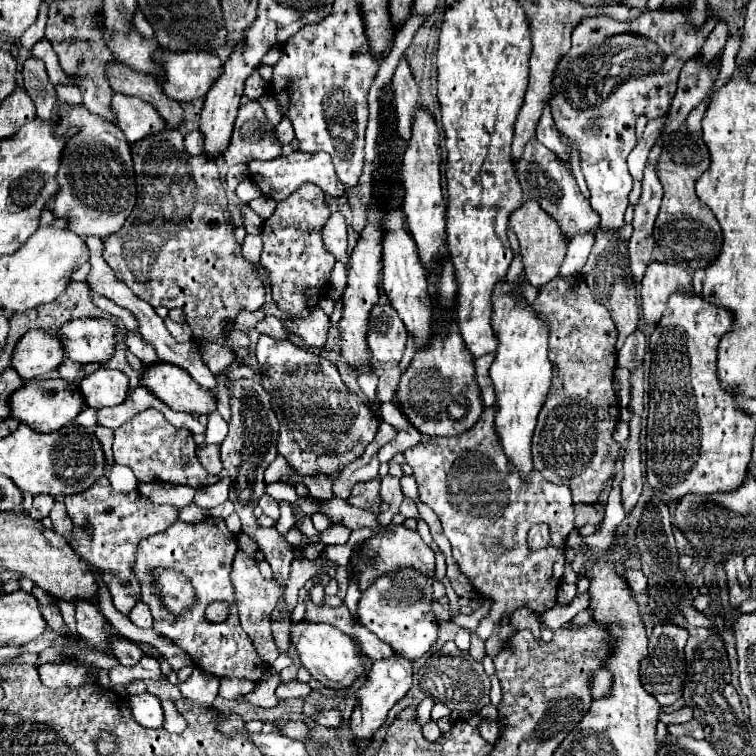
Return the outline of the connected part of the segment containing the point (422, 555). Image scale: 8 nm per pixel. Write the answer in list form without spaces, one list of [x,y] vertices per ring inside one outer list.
[[[390,524],[388,534],[378,534],[378,536],[368,538],[366,542],[358,542],[354,548],[354,554],[350,556],[350,564],[354,566],[354,572],[360,580],[360,590],[364,590],[370,582],[374,582],[374,578],[386,574],[388,570],[392,570],[396,566],[414,566],[420,572],[434,576],[434,552],[432,552],[432,548],[422,542],[418,532],[408,530],[404,526],[392,526],[392,524]]]

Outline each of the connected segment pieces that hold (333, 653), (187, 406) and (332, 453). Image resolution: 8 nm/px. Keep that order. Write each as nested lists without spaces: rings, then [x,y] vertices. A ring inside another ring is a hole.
[[[298,622],[296,626],[290,628],[290,640],[298,650],[302,666],[310,672],[314,680],[318,680],[326,688],[332,688],[332,690],[350,688],[358,678],[364,676],[366,654],[350,636],[346,636],[344,632],[340,632],[330,624]]]
[[[162,362],[146,368],[140,384],[176,412],[216,412],[216,396],[210,396],[210,392],[196,384],[188,372],[182,372],[182,368],[174,368],[174,364]]]
[[[270,336],[258,338],[256,358],[264,372],[262,386],[270,392],[272,402],[284,408],[282,430],[278,436],[278,454],[282,454],[302,476],[316,476],[316,474],[330,476],[334,470],[340,470],[350,462],[354,462],[374,440],[378,424],[372,418],[370,408],[356,394],[348,392],[332,362],[310,350],[294,346],[290,340],[274,340]]]

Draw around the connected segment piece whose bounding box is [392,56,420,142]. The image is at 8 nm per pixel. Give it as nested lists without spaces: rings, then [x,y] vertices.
[[[402,56],[398,62],[398,68],[392,76],[392,88],[394,88],[394,104],[398,112],[398,134],[408,142],[412,116],[414,116],[414,110],[418,108],[420,94],[418,94],[418,84],[412,78],[406,56]]]

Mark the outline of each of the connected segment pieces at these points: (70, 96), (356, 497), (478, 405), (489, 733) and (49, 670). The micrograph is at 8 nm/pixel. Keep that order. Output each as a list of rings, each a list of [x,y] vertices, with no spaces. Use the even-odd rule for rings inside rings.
[[[57,85],[55,86],[58,100],[72,105],[82,103],[82,94],[76,85]]]
[[[374,478],[370,482],[360,482],[352,488],[352,494],[350,494],[350,504],[352,506],[358,506],[358,508],[364,508],[364,510],[372,510],[378,514],[378,506],[380,506],[380,494],[378,494],[378,488],[380,488],[380,478]]]
[[[438,312],[436,320],[438,328],[430,346],[414,354],[410,368],[400,378],[398,398],[404,406],[404,414],[420,434],[458,436],[470,430],[484,412],[482,394],[478,392],[478,384],[474,384],[474,356],[466,352],[458,324],[442,322]]]
[[[482,720],[480,724],[480,734],[486,738],[488,744],[496,744],[498,742],[498,732],[500,732],[500,726],[496,722],[488,722],[488,720]]]
[[[42,664],[38,666],[38,674],[44,686],[56,688],[78,688],[82,684],[98,682],[84,666],[72,664]]]

